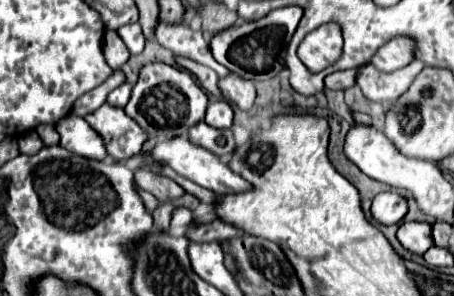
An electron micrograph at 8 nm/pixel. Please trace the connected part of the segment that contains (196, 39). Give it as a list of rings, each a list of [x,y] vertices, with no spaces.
[[[160,21],[160,25],[156,25],[156,41],[176,55],[190,57],[202,65],[212,67],[220,77],[224,77],[228,73],[226,67],[220,65],[212,57],[212,53],[208,49],[208,41],[204,39],[202,31],[194,31],[184,23],[164,25],[164,21]]]

